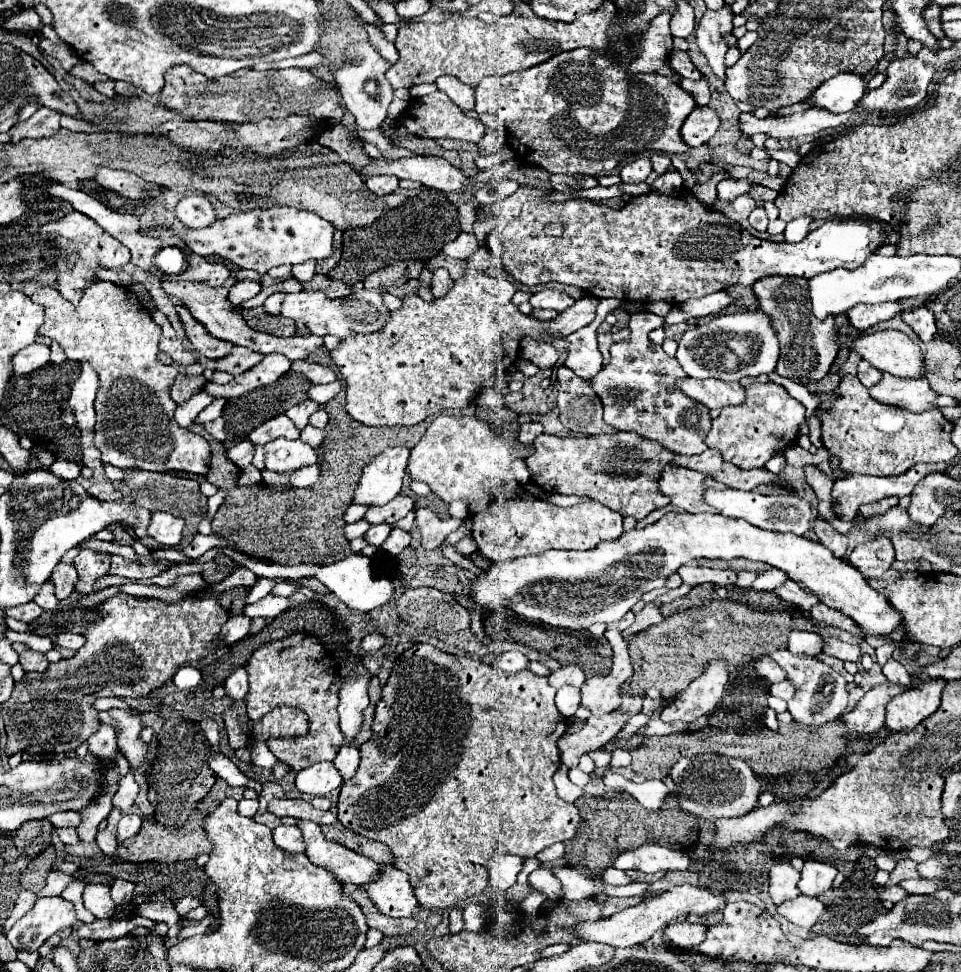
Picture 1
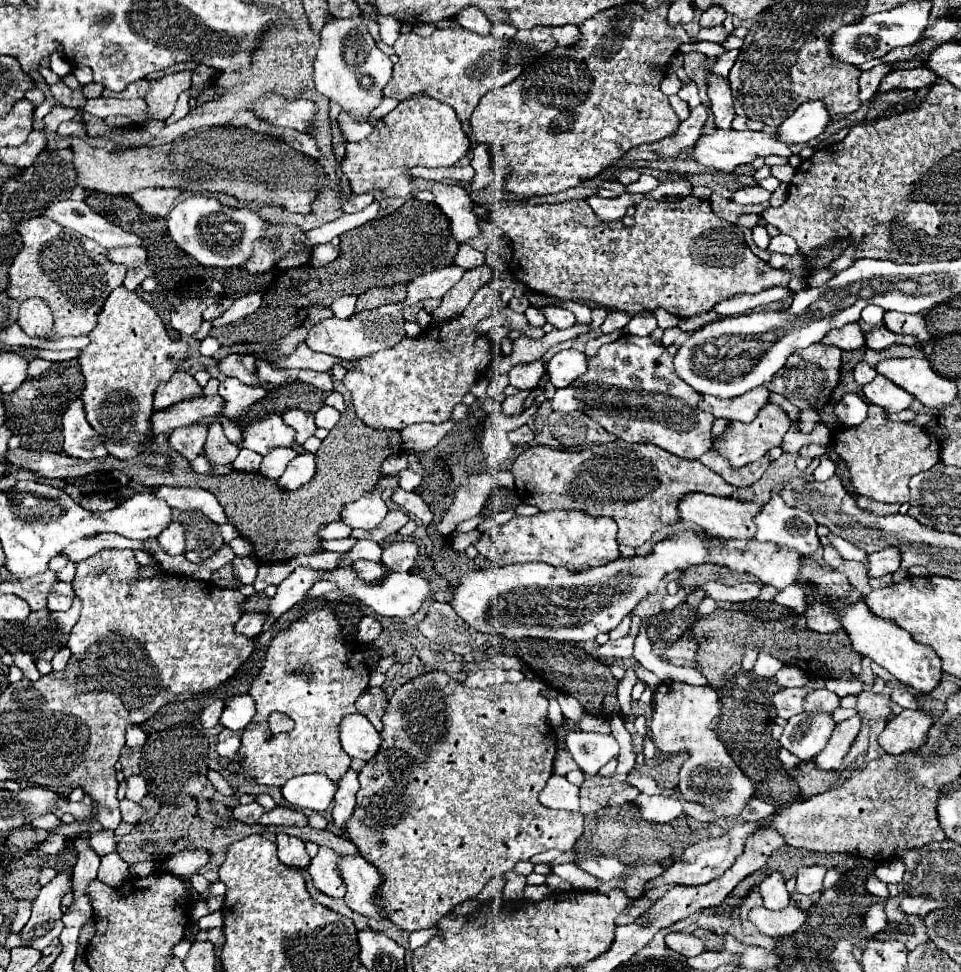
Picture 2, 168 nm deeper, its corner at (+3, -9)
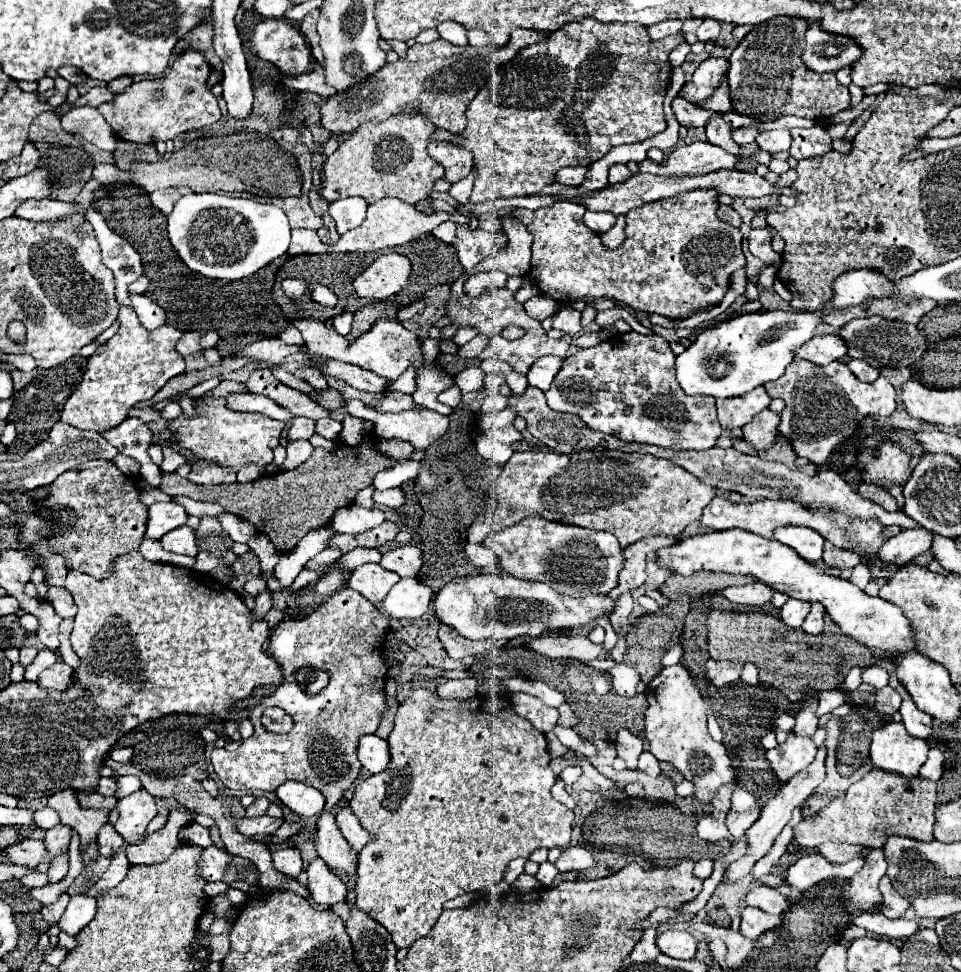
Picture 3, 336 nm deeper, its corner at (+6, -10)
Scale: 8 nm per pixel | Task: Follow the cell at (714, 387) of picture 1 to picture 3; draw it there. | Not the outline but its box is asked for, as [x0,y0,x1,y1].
[716,386,772,428]

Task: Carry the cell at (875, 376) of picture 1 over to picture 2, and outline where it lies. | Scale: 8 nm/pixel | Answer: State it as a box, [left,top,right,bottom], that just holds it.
[855,361,877,387]

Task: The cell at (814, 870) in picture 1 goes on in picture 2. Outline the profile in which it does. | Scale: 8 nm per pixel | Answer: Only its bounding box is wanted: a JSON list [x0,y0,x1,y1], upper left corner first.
[797,865,825,895]

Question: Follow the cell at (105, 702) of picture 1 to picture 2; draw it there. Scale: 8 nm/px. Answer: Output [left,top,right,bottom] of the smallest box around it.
[127,725,145,749]

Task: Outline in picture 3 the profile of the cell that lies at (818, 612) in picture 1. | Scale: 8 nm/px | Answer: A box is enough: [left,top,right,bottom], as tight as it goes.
[802,602,826,634]

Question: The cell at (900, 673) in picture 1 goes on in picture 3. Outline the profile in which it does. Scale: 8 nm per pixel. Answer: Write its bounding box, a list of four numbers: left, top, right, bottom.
[900,700,932,738]

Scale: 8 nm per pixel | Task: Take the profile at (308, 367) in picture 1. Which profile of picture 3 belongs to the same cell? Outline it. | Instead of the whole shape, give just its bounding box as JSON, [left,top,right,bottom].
[294,366,328,390]

